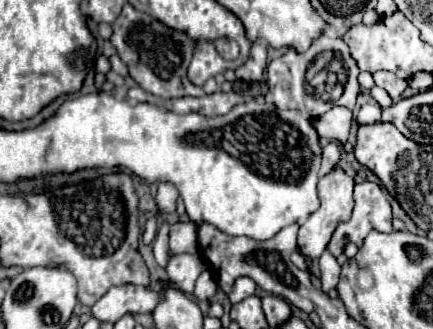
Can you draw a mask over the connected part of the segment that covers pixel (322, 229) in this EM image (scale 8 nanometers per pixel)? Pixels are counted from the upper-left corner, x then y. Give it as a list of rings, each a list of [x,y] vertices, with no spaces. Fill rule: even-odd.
[[[335,167],[325,177],[321,177],[317,189],[319,189],[321,207],[315,213],[311,213],[309,219],[299,227],[299,239],[297,239],[299,251],[309,259],[317,259],[325,251],[335,227],[341,221],[347,221],[353,211],[353,177],[349,177],[341,167]]]

